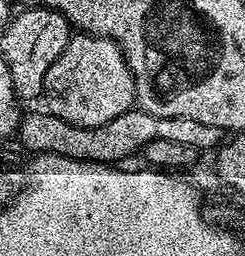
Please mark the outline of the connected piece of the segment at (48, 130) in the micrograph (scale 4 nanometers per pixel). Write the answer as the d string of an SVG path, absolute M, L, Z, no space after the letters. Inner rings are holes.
M47 110L30 112L21 117L16 140L19 140L30 154L51 152L73 160L91 160L93 164L109 164L122 162L125 156L141 153L156 138L168 138L171 142L185 142L188 146L199 150L217 149L224 139L223 129L216 126L204 126L204 122L192 122L192 118L164 118L156 114L148 114L141 110L129 110L112 121L95 128L77 128L66 124Z

